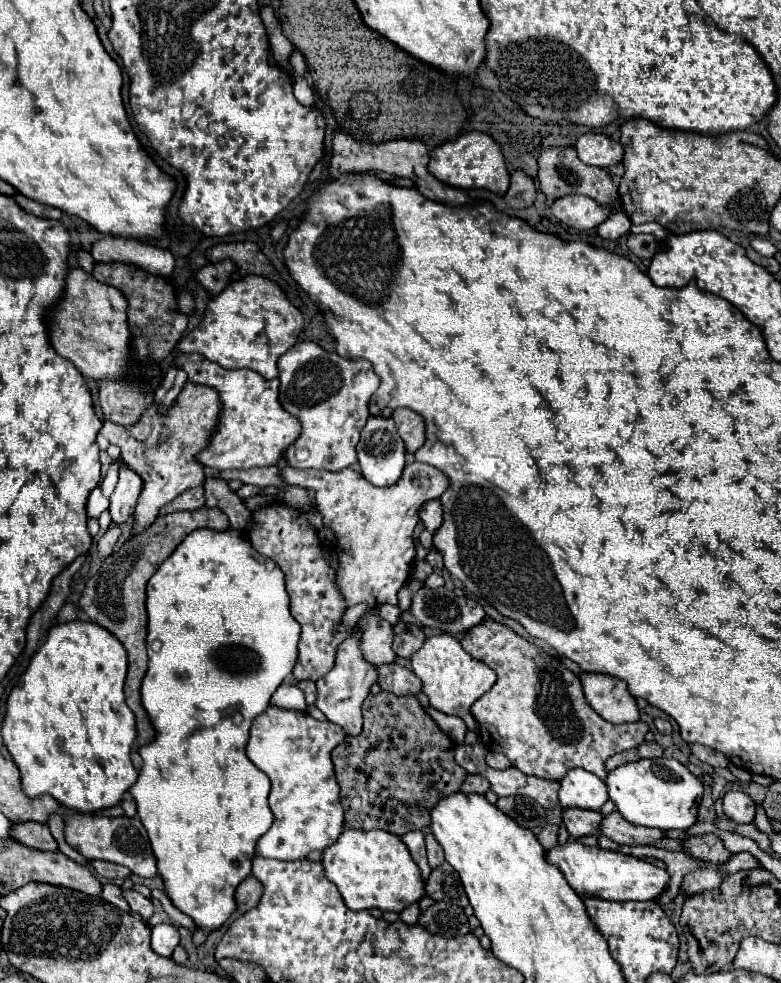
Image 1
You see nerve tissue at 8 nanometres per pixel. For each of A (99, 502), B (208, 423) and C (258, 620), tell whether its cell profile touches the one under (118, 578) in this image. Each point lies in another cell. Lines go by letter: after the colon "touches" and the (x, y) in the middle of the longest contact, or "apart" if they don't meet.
A: apart
B: touches (146, 526)
C: touches (146, 626)

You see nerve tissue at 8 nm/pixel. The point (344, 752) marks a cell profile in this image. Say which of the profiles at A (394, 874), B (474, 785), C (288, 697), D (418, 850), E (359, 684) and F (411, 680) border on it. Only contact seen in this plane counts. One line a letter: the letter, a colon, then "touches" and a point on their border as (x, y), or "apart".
A: touches (373, 829)
B: touches (463, 781)
C: apart
D: touches (412, 830)
E: touches (361, 716)
F: touches (397, 695)

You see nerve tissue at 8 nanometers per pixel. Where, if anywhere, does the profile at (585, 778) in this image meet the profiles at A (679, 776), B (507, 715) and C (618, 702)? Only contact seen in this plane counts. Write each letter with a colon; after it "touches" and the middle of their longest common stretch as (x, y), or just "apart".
A: touches (607, 789)
B: touches (584, 769)
C: apart

